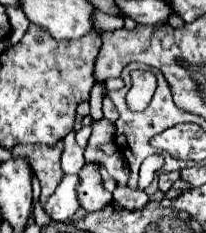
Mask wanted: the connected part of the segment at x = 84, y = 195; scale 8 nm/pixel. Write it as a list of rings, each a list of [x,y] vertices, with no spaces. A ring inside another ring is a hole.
[[[85,163],[80,171],[78,197],[86,211],[100,211],[106,203],[112,203],[112,193],[104,189],[100,169],[96,163]]]

